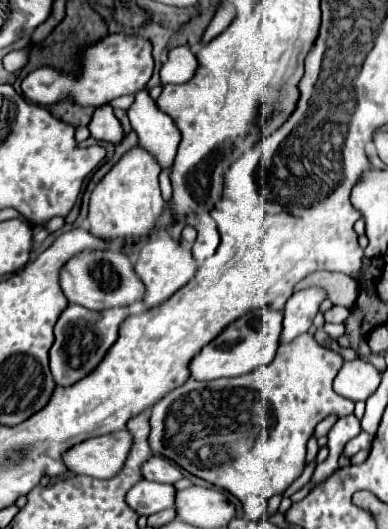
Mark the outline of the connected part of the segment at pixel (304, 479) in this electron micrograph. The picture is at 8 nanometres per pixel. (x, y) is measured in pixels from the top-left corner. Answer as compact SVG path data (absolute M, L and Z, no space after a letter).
M316 460L311 462L311 464L307 464L303 474L289 486L289 488L283 493L283 497L291 497L295 492L300 490L307 482L311 480L311 476L315 470L317 465Z

